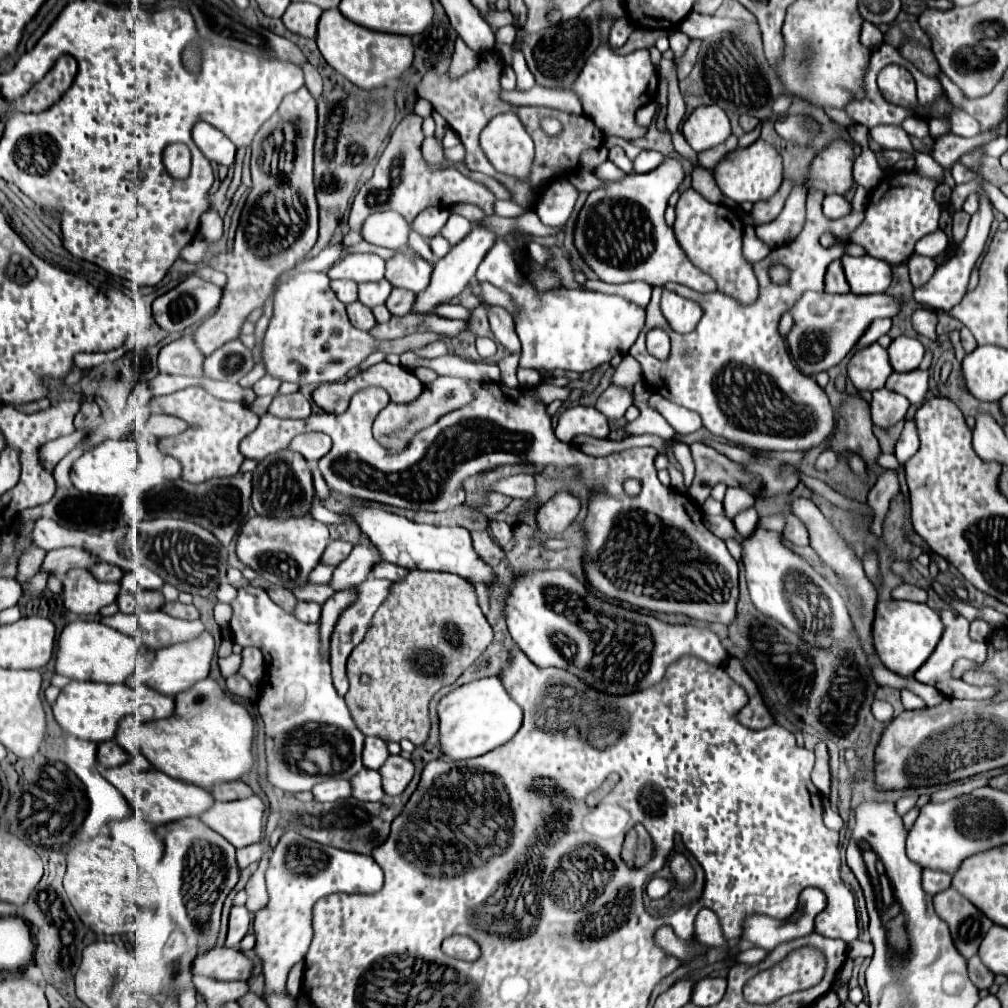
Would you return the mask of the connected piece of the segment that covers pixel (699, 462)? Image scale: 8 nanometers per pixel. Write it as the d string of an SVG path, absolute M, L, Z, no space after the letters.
M695 442L695 444L691 444L691 452L693 452L697 470L695 470L695 478L693 478L687 494L695 502L703 504L705 498L709 496L711 488L721 480L727 486L743 486L747 492L753 492L753 494L759 490L759 480L749 478L737 462L729 460L715 448L711 448L703 442Z

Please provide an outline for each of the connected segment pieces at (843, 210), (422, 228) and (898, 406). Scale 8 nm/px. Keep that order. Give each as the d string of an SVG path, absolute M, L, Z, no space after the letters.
M837 194L825 196L825 200L823 200L823 214L825 214L829 220L843 218L843 216L847 216L847 214L851 214L851 212L853 212L853 208L851 208L851 204L849 204L843 196L837 196Z
M425 208L411 224L413 230L417 230L425 240L439 234L449 218L449 208Z
M879 388L873 392L871 400L871 418L873 424L881 430L891 428L899 420L905 418L909 410L909 400L897 392L891 392L887 388Z

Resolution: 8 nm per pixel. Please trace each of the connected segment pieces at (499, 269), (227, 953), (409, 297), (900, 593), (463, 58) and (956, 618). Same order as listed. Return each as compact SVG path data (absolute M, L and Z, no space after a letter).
M503 238L495 240L495 248L491 248L479 264L477 280L491 282L509 292L519 306L521 312L515 316L515 328L523 346L521 368L545 370L549 374L553 370L589 372L611 362L617 354L625 356L645 326L645 308L625 302L621 296L567 288L547 292L535 290L523 272L519 272L519 266L513 260L513 250Z
M215 946L195 956L191 964L191 974L207 976L213 980L249 980L251 960L237 948Z
M393 288L391 296L387 298L385 306L389 308L391 314L395 316L405 316L411 312L411 306L415 302L415 294L413 292L407 292L407 290L401 290L401 288Z
M899 584L897 588L893 588L891 596L895 600L911 600L911 602L927 602L927 592L923 588L917 588L913 584Z
M457 38L455 40L455 52L453 52L453 62L451 62L451 70L449 74L455 78L455 76L461 76L463 72L467 70L473 70L479 62L479 56L477 52L471 52L471 48L467 48L467 44Z
M939 610L939 616L943 620L943 640L939 640L939 648L935 648L935 652L931 654L931 660L927 660L927 664L923 664L923 668L919 668L919 672L915 672L915 678L923 684L935 686L941 694L951 696L951 698L977 698L977 700L993 698L997 694L995 686L969 686L963 680L953 678L953 674L951 674L953 664L959 658L967 658L971 662L981 664L987 658L987 644L985 642L973 642L969 638L969 622L961 614L955 614L951 610Z

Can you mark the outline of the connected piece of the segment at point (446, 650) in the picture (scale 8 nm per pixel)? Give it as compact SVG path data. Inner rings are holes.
M417 568L409 570L403 580L395 582L395 588L391 588L391 596L387 596L387 600L379 606L379 612L375 612L371 630L367 630L367 636L353 648L347 660L349 692L345 694L345 702L349 706L351 718L367 736L379 736L393 742L407 738L415 746L423 744L429 732L429 700L439 688L453 684L491 642L493 630L485 620L485 614L477 606L475 590L467 580L447 572L427 572ZM361 674L371 676L371 684L363 686L359 682Z

